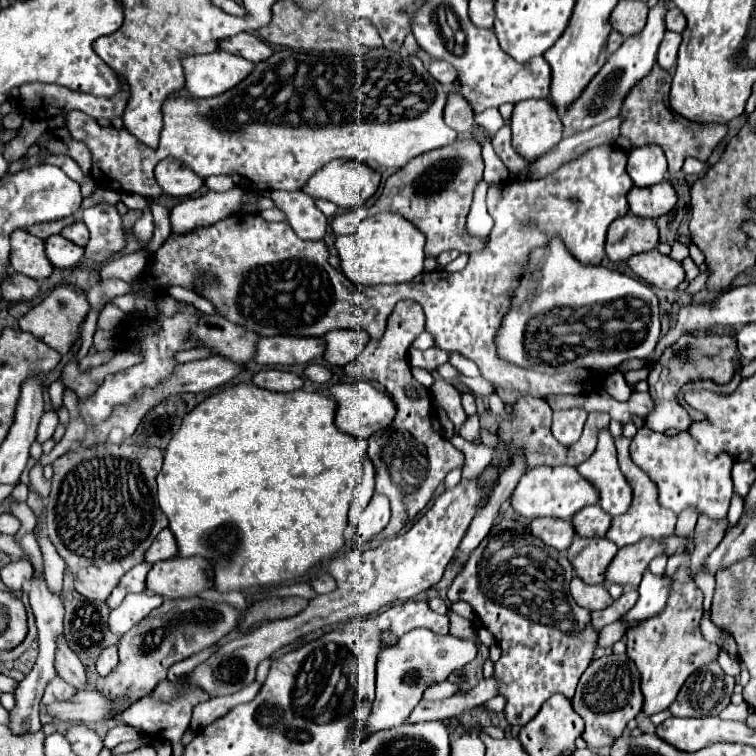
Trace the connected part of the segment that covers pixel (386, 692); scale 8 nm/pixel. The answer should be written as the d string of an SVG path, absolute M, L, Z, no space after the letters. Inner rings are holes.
M415 628L407 632L405 636L401 636L399 648L381 650L377 654L377 664L375 664L377 676L375 676L375 700L373 700L371 712L365 720L357 722L355 728L351 730L351 738L355 740L355 744L365 740L371 732L377 732L381 728L395 728L403 724L409 718L411 710L423 698L423 690L427 682L447 680L447 676L453 670L465 666L475 656L477 656L477 648L473 642L455 638L451 634L443 636L427 628Z

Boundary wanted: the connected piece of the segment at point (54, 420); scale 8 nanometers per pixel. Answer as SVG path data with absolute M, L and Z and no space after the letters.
M51 410L51 412L45 412L43 414L43 418L41 418L41 422L39 422L39 430L37 430L37 442L45 442L47 438L51 438L53 436L53 432L55 432L55 426L59 424L59 418L57 418L57 414Z

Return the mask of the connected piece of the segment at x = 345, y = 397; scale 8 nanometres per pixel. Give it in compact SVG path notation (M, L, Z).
M349 382L349 384L337 384L331 386L331 396L337 402L337 412L335 412L335 426L359 440L369 440L371 434L377 430L389 426L395 418L395 406L387 394L377 390L371 382Z

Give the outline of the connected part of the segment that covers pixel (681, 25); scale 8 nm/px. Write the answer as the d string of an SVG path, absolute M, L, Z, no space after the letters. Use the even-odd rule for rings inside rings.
M671 6L667 10L667 14L665 14L665 28L671 30L671 32L677 32L677 34L681 34L685 30L685 16L683 16L683 12L679 12L679 8Z

